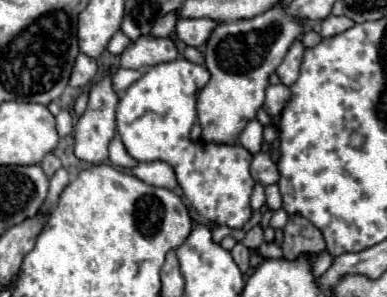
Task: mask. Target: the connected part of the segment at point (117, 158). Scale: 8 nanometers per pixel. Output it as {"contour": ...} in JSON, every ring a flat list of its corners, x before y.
{"contour":[[114,136,114,140,110,142,110,162,112,162,112,164,118,164,118,166,122,166,122,168,132,168,134,164,138,164,134,158,128,156,128,152,126,152,126,148,124,148,124,144,120,142,118,136]]}

